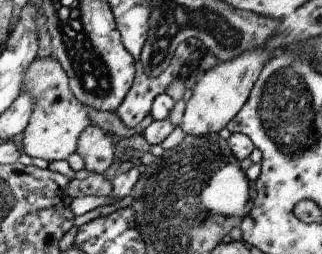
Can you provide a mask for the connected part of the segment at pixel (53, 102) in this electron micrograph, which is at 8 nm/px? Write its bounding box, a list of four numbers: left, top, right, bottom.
[19,56,91,163]

